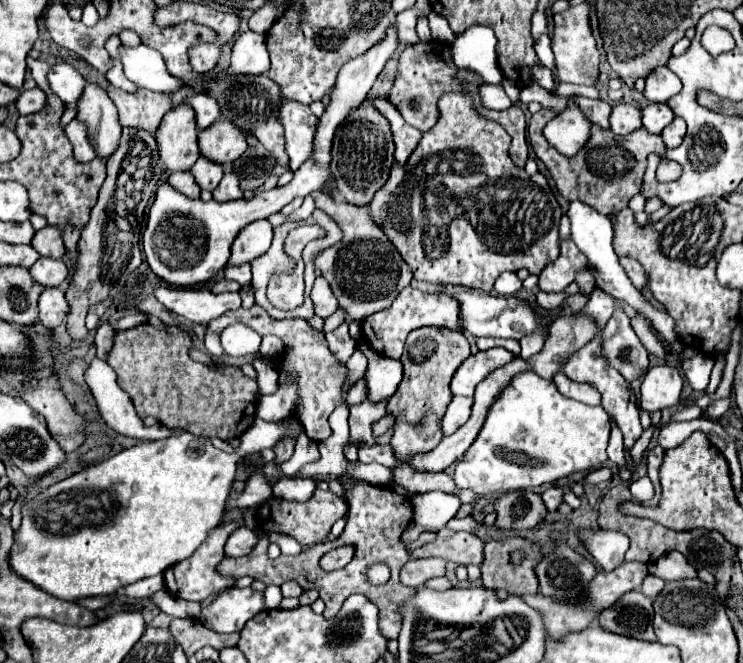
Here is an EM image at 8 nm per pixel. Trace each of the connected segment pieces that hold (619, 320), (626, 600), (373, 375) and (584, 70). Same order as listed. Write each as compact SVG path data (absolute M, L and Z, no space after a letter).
M620 306L604 328L604 358L616 368L628 382L640 378L648 370L648 352L640 344L638 336L630 326L630 318Z
M632 590L624 594L612 608L600 612L598 622L610 632L654 642L656 636L652 628L652 616L652 600L646 598L640 590Z
M358 344L358 350L364 352L364 356L368 358L368 368L366 368L368 400L374 404L386 402L396 392L396 388L402 380L400 360L386 358L386 356L374 352L368 344Z
M582 2L560 14L554 14L554 34L550 38L554 52L554 70L552 70L554 82L570 82L570 84L586 84L586 86L598 84L600 54L596 50L596 40L590 32L588 12L590 12L590 4Z

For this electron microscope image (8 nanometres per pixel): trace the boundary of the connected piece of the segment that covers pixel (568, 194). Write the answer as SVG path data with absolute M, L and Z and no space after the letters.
M546 108L532 114L530 124L528 124L528 132L530 132L528 138L532 144L534 156L546 164L546 168L550 170L550 174L558 186L558 192L568 202L580 200L580 202L592 206L596 212L606 214L606 216L626 208L628 200L640 192L648 154L666 152L662 138L656 134L648 134L646 128L638 128L638 130L630 132L628 136L616 136L612 130L602 130L600 126L594 124L590 142L578 152L578 156L566 158L566 156L560 156L542 136L544 124L548 120L552 120L554 116L556 116L556 112L546 110Z

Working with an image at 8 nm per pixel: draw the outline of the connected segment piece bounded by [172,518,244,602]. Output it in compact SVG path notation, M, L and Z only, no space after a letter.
M238 518L238 520L232 520L232 522L226 522L226 524L220 524L216 526L210 534L208 534L208 540L204 540L204 544L192 554L188 556L188 560L182 560L180 564L176 564L175 568L172 568L172 574L176 578L176 594L184 600L202 602L206 600L208 596L214 596L218 592L222 592L224 588L232 588L234 586L234 578L230 576L222 576L218 574L216 566L220 564L220 560L226 556L224 554L224 544L228 540L228 536L232 534L232 530L244 526L244 518Z

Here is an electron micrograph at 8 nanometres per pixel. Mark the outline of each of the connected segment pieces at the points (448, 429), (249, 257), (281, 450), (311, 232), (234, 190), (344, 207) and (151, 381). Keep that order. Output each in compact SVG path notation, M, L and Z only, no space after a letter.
M454 396L450 406L448 406L448 412L442 420L442 430L444 434L452 434L456 432L462 424L468 422L470 418L470 410L472 410L472 398L464 398L464 396Z
M256 220L244 228L232 246L232 256L228 260L228 266L238 266L252 262L260 254L264 254L272 244L272 224L268 220Z
M282 438L272 450L274 450L274 454L276 454L276 458L274 458L274 464L276 466L280 466L282 462L286 462L286 460L290 460L290 456L292 456L292 452L294 452L294 444L296 444L296 438Z
M306 224L306 226L298 226L298 228L294 228L294 230L288 234L288 238L286 238L286 254L296 260L298 272L304 270L304 262L302 262L302 258L300 258L304 246L306 246L310 240L314 240L314 238L318 238L318 236L322 236L322 234L324 234L324 232L322 232L320 226L308 226L308 224Z
M226 172L222 182L216 186L216 190L212 192L214 198L218 202L228 202L228 200L238 200L242 198L242 190L240 190L240 180L236 172Z
M316 192L316 208L324 210L342 230L340 244L320 252L314 260L316 268L328 280L334 296L338 298L338 306L346 312L346 320L364 320L374 312L380 312L392 304L400 290L410 286L412 270L404 262L404 258L396 252L394 244L384 236L382 228L372 220L368 206L352 206L344 200L330 198L322 192Z
M140 324L116 332L106 362L116 370L118 384L130 394L140 418L154 416L168 428L182 428L208 438L238 438L254 420L256 380L246 378L234 366L220 366L218 370L202 366L188 356L190 348L192 342L180 328L158 330L150 324Z

